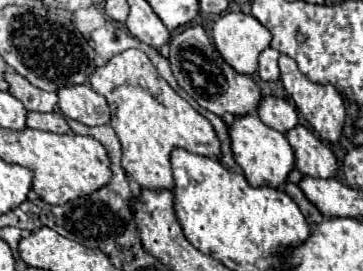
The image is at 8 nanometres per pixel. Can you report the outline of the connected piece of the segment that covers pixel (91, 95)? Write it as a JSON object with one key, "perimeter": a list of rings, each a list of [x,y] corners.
{"perimeter":[[[89,84],[61,88],[59,108],[63,116],[77,120],[85,126],[103,126],[111,120],[107,100],[101,94],[93,92]]]}

